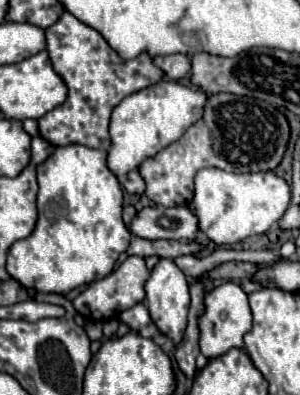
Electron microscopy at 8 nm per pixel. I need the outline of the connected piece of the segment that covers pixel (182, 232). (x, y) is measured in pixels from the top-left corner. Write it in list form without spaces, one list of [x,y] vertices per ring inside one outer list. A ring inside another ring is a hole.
[[[149,206],[135,216],[131,232],[145,240],[195,240],[199,218],[187,206]]]

